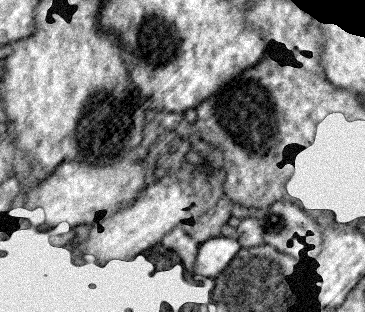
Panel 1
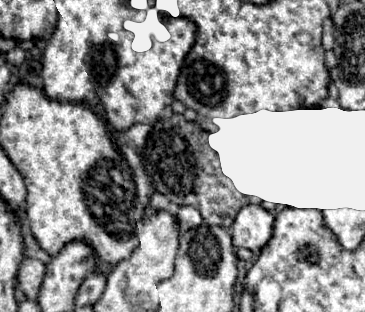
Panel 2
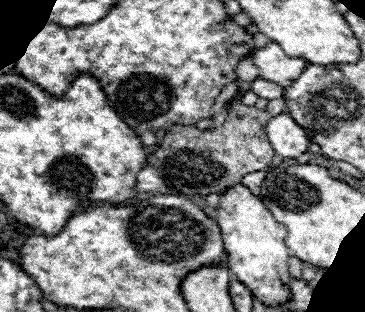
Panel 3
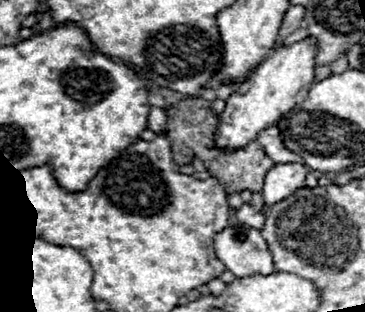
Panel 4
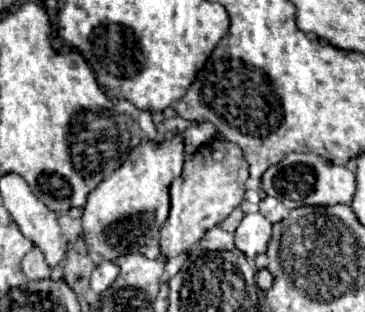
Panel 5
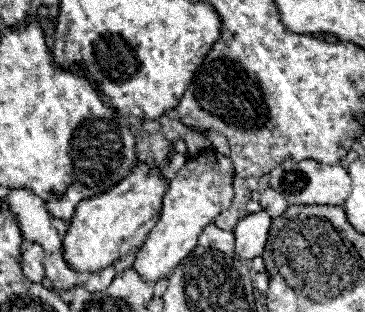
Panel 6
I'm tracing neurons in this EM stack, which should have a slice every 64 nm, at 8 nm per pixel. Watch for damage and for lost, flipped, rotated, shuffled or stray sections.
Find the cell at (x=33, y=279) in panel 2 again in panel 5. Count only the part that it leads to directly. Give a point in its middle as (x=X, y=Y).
(x=33, y=265)

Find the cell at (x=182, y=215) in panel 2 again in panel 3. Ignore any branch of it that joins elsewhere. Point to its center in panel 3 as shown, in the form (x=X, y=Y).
(x=254, y=181)

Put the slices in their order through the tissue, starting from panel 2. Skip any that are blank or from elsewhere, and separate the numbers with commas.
2, 3, 4, 1, 6, 5

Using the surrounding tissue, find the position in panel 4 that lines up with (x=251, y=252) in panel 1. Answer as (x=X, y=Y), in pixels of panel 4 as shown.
(x=271, y=217)

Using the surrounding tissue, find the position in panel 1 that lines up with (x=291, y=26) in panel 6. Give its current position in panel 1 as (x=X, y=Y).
(x=333, y=79)

